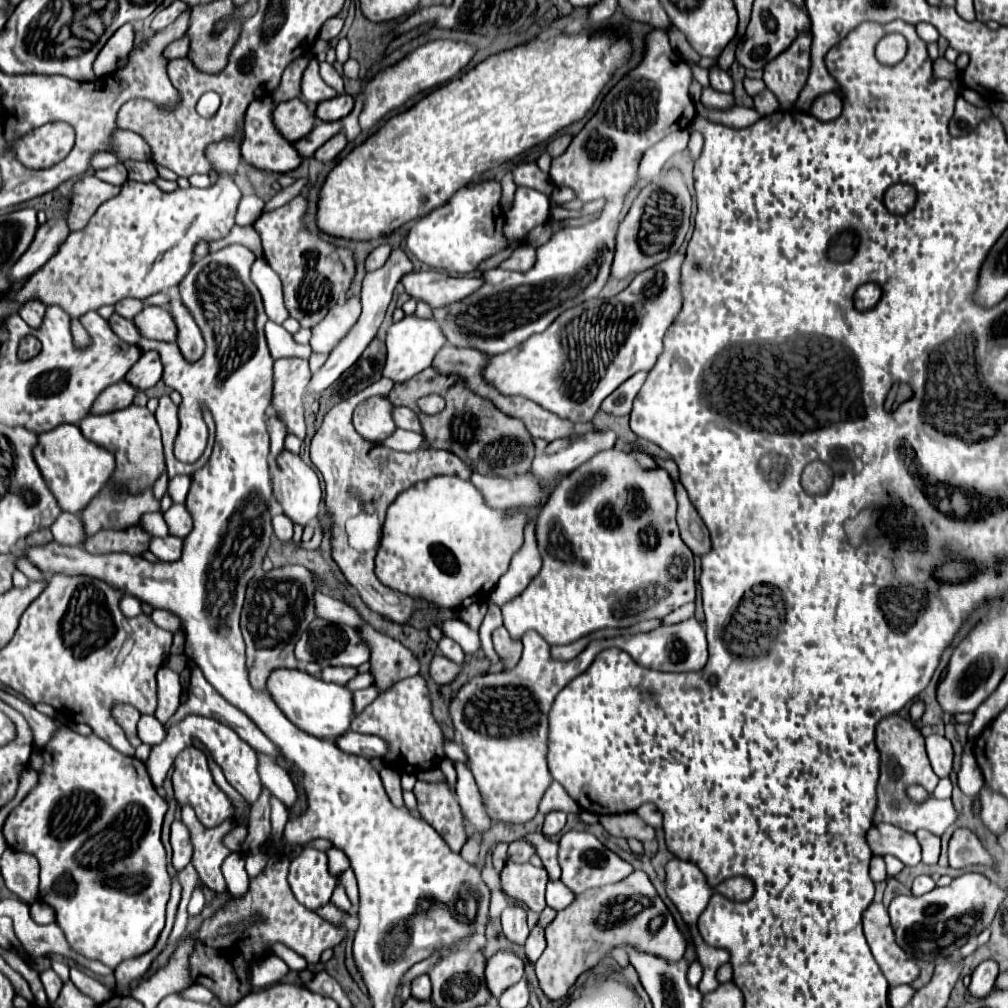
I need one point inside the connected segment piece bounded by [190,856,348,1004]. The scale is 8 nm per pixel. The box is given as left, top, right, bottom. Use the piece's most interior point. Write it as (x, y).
(221, 964)

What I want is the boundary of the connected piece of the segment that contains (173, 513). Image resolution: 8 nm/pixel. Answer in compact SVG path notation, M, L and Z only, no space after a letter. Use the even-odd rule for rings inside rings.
M172 504L163 514L169 528L169 534L186 538L190 534L190 528L194 526L190 512L184 504Z

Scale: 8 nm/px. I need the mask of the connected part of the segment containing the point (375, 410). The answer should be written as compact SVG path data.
M368 398L354 412L354 428L364 438L370 438L370 442L380 444L396 430L392 410L394 404L388 402L388 398Z

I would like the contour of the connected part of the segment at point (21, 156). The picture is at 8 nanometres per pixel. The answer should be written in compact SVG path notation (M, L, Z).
M53 122L20 138L14 146L14 154L24 166L50 168L68 156L74 143L73 128L65 122Z

